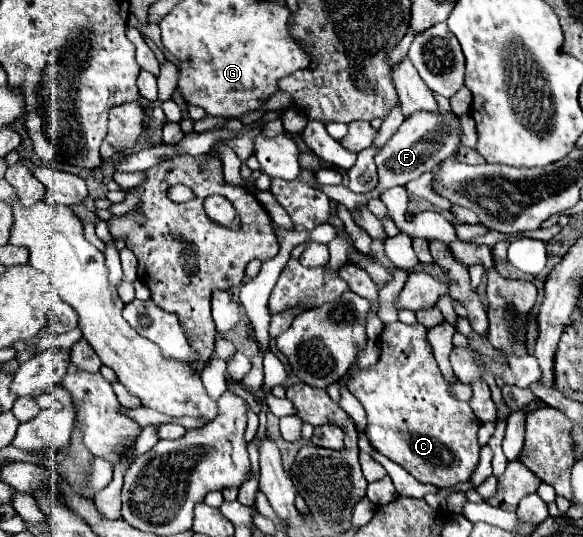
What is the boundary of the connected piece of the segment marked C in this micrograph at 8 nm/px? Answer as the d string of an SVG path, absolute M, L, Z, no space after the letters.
M390 322L384 324L384 330L380 334L380 348L382 356L376 366L370 370L358 370L348 380L348 390L358 398L358 402L364 406L368 424L366 424L366 436L370 444L390 458L392 462L400 464L406 472L410 472L418 482L434 484L438 488L456 486L460 482L468 482L472 472L478 466L480 456L480 444L478 444L478 428L480 422L474 416L468 402L458 400L450 386L452 380L446 380L438 368L438 362L434 358L432 346L428 342L428 330L422 324L402 324L402 322Z

